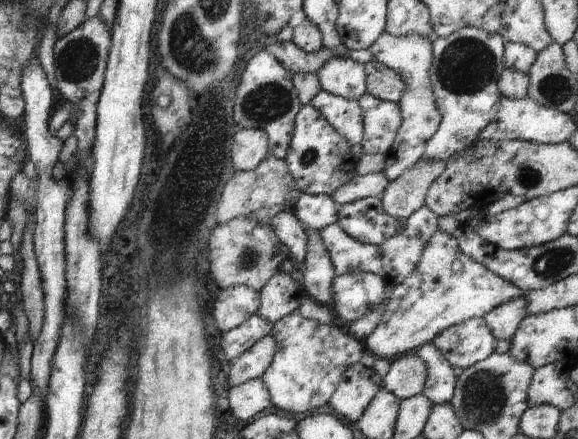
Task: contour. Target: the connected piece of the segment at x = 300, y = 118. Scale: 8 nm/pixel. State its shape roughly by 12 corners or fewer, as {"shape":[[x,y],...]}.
{"shape":[[310,103],[284,159],[302,193],[331,196],[358,157]]}

